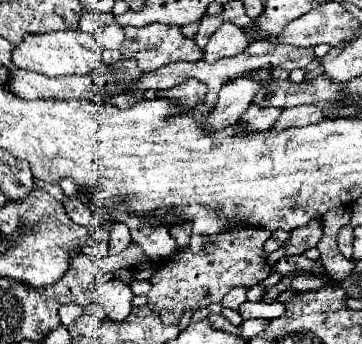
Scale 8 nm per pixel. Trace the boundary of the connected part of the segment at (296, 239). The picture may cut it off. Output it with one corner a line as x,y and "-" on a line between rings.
312,220
308,222
306,226
300,226
300,228
294,228
290,232
290,238
272,254
268,254
268,264
274,266
280,258
284,256
294,256
294,254
302,254
304,250
308,248
314,248
318,244
322,236
322,224
320,220

